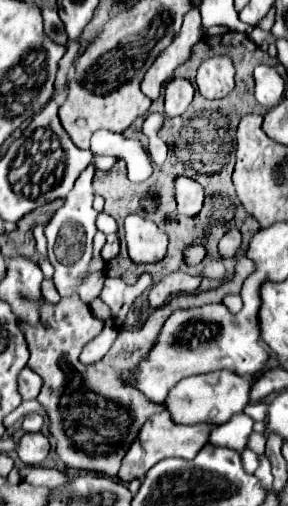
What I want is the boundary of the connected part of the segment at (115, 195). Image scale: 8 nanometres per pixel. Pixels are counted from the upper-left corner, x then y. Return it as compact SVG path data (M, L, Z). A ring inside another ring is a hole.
M118 159L114 163L114 167L108 171L94 173L94 191L106 199L104 211L116 219L118 231L124 231L122 225L130 213L142 213L142 209L138 205L140 193L152 185L154 185L152 177L144 183L144 187L132 185L132 181L128 181L128 177L126 177L124 159ZM128 187L136 187L136 189L130 191Z

